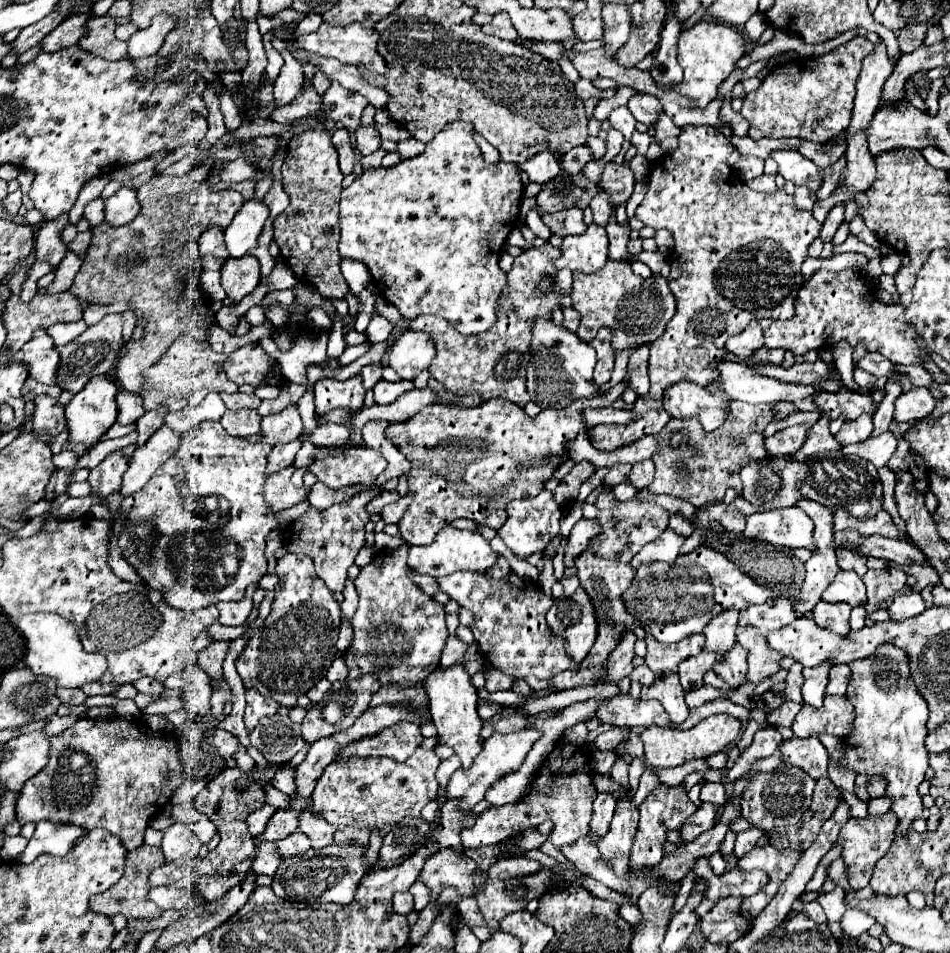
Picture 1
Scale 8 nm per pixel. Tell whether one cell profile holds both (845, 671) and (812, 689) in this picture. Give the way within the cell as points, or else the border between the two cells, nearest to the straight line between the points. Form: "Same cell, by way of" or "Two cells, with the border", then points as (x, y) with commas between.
Two cells, with the border (826, 695), (825, 690), (827, 684), (829, 683), (829, 670), (831, 669), (832, 665)

